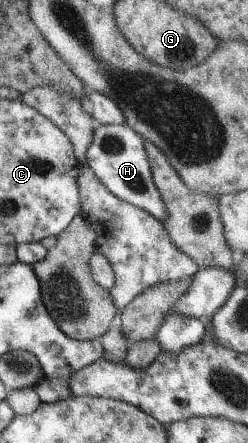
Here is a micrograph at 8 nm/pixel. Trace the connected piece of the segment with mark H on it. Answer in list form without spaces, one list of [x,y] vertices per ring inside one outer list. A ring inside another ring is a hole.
[[[100,123],[95,129],[93,142],[87,153],[88,166],[94,170],[100,181],[112,193],[117,194],[119,198],[135,205],[137,208],[145,209],[163,224],[166,224],[169,220],[169,211],[167,205],[164,204],[165,201],[162,199],[159,187],[156,185],[148,152],[146,151],[145,140],[127,123]]]

